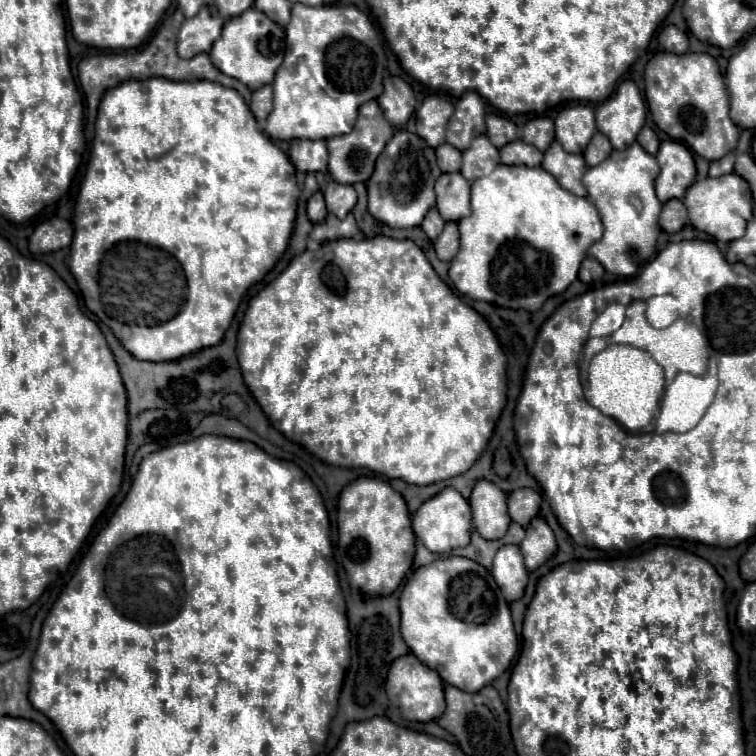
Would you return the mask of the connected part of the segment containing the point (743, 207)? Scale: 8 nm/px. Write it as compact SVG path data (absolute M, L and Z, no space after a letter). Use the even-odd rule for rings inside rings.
M725 174L719 178L705 178L697 180L693 186L689 186L689 192L685 194L685 206L689 208L689 222L713 238L721 242L737 240L745 234L747 222L753 218L753 198L749 192L749 184L741 180L741 176Z

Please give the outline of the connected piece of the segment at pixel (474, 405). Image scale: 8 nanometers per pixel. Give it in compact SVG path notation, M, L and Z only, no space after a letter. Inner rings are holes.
M386 236L359 241L353 238L338 239L325 242L315 252L305 250L303 254L295 256L291 264L249 302L237 336L237 358L243 370L243 380L249 386L251 394L255 396L271 424L281 430L291 442L305 446L311 454L327 464L341 468L367 468L387 478L401 478L407 484L417 486L427 486L459 476L477 462L495 430L507 394L507 358L485 318L471 306L467 306L437 276L427 256L413 240L395 240ZM307 410L311 410L313 414L303 416Z

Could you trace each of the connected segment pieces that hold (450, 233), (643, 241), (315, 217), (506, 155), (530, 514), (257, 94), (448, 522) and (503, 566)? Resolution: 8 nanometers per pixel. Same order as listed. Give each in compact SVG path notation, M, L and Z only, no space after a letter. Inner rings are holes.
M447 222L441 236L435 240L435 252L441 260L451 262L459 250L459 228L453 222Z
M637 142L631 144L625 152L613 150L609 160L603 160L599 166L589 168L583 176L583 186L587 190L587 198L593 200L593 204L597 204L597 210L601 212L601 220L605 224L603 238L597 240L597 244L593 244L587 254L591 258L595 258L609 274L633 276L633 274L639 272L639 268L655 252L655 242L657 242L657 236L659 236L657 220L659 220L659 214L661 214L661 206L659 206L661 202L655 196L655 178L657 176L659 176L659 164L657 164L655 156L645 152Z
M315 192L309 202L307 202L307 216L313 224L321 224L325 222L325 216L327 216L327 208L325 208L325 200L321 196L321 192Z
M523 140L509 142L505 148L501 148L501 164L509 164L509 166L521 166L523 164L523 166L535 168L541 164L541 160L543 160L543 152L525 144Z
M517 488L509 494L509 516L513 522L527 528L529 522L539 512L539 504L541 504L539 492L535 492L533 488Z
M267 84L267 86L263 86L263 88L259 88L259 90L253 92L253 98L251 98L249 108L251 108L253 116L255 116L259 122L265 120L265 118L269 116L269 112L271 112L271 108L273 108L271 98L273 98L273 88L271 88L271 84Z
M445 488L431 500L423 502L421 508L413 514L413 530L417 538L425 544L427 550L443 554L455 548L465 548L469 544L471 534L471 508L469 502L453 488Z
M507 544L507 546L499 548L499 552L495 554L495 560L493 560L491 574L507 602L515 602L515 600L523 598L529 572L523 564L519 546Z

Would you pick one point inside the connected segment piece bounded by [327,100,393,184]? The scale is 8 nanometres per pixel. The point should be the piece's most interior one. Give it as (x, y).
(351, 157)

